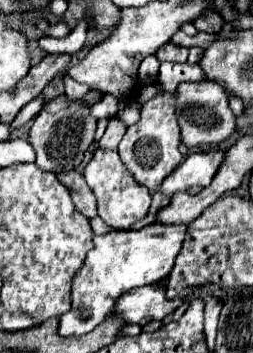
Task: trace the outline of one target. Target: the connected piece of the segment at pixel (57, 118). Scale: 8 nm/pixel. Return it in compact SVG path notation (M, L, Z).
M58 95L58 99L50 99L36 115L30 127L28 143L36 151L36 165L42 171L52 171L52 173L76 169L82 163L90 143L94 141L94 129L96 129L96 121L90 117L88 105L80 101L70 101L66 99L66 95Z

